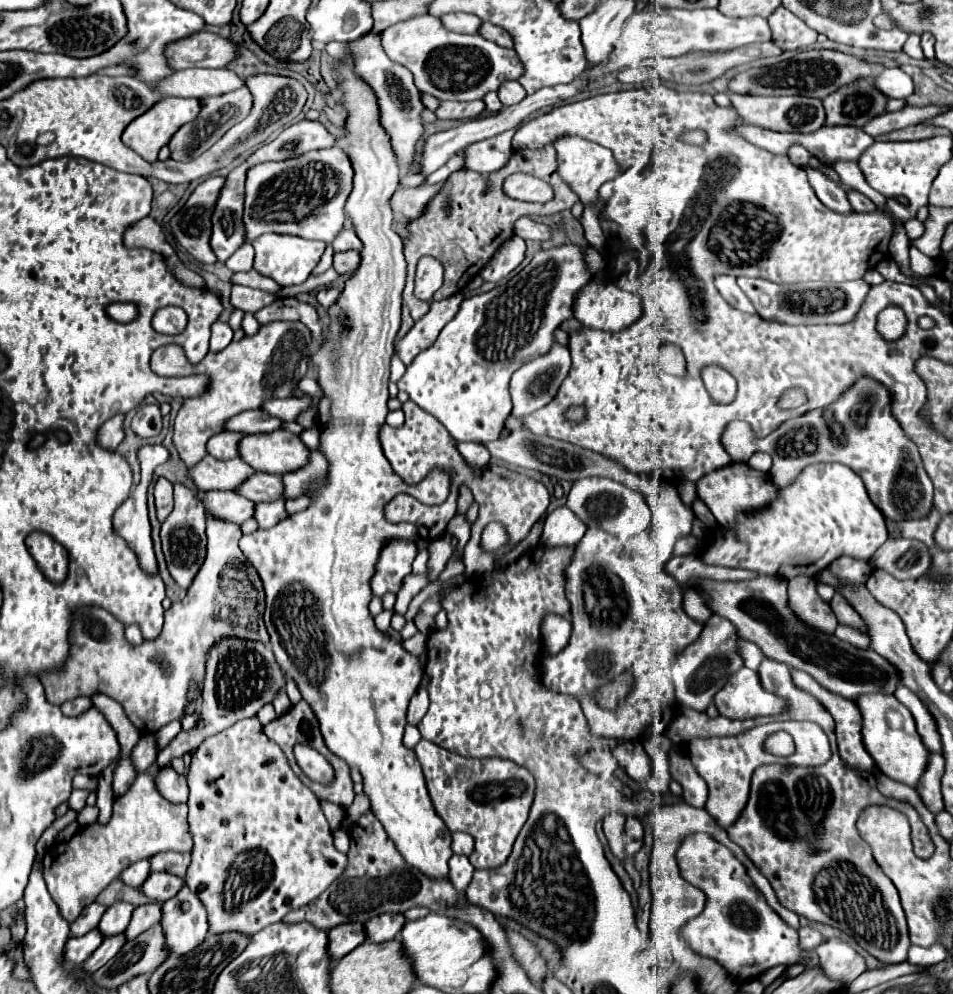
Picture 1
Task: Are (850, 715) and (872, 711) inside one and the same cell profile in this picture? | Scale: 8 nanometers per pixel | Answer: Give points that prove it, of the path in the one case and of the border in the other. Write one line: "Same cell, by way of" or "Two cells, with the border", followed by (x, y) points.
Two cells, with the border (856, 700), (862, 713), (863, 743), (869, 755), (874, 759), (876, 769)

